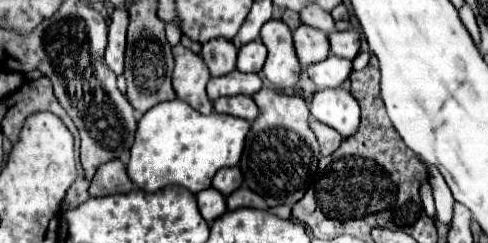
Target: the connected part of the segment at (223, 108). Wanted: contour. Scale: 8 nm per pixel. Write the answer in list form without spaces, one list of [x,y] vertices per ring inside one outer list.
[[[237,94],[237,96],[221,96],[213,102],[215,110],[219,114],[233,114],[233,116],[239,116],[239,118],[245,118],[249,122],[253,122],[259,114],[259,108],[257,104],[249,98],[249,96],[243,96],[243,94]]]

